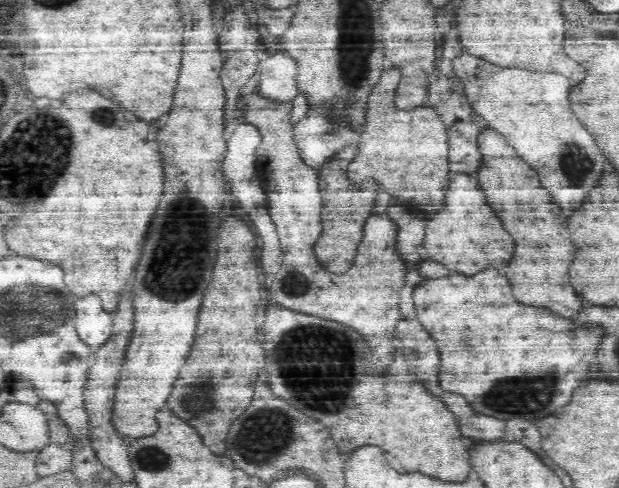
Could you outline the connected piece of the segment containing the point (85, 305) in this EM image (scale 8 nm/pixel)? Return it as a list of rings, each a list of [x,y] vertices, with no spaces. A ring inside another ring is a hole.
[[[89,293],[75,303],[75,327],[79,337],[91,347],[103,345],[113,335],[114,314],[107,313],[101,297]]]

